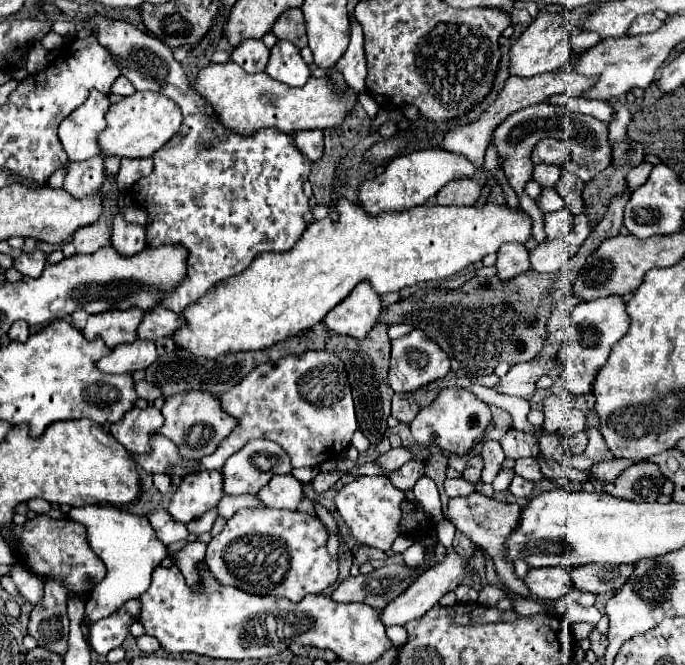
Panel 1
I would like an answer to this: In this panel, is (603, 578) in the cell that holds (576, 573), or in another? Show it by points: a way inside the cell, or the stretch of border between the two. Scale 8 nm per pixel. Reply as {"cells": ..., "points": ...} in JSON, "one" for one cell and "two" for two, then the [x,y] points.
{"cells":"one","points":[[600,573]]}

